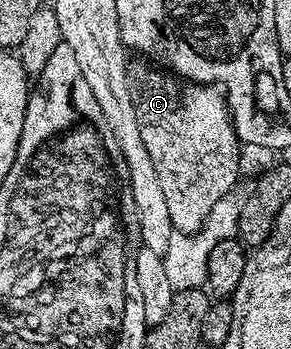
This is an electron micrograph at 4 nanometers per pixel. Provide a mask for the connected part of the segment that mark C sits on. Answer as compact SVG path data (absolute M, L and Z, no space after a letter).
M144 58L133 59L128 61L125 73L129 79L131 102L135 106L135 122L139 122L143 146L147 146L147 154L151 154L151 163L159 176L159 187L165 195L171 222L178 232L197 232L205 225L207 214L211 214L215 202L226 199L237 184L242 149L237 131L233 129L233 120L229 117L229 105L216 87L186 82Z

